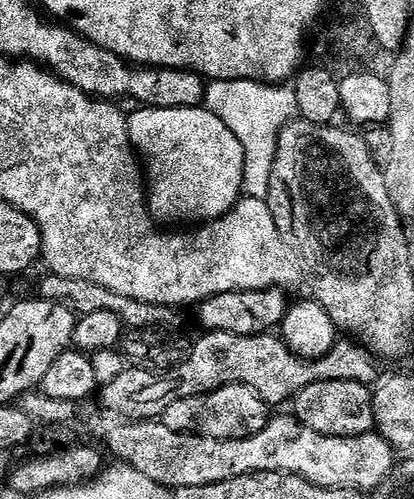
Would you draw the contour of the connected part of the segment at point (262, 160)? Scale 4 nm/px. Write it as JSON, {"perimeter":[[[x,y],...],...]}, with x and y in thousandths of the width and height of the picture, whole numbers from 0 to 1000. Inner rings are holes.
{"perimeter":[[[514,158],[500,168],[493,206],[585,287],[592,309],[587,389],[604,399],[645,401],[671,275],[725,220],[713,180],[696,170],[659,170],[623,158]]]}

